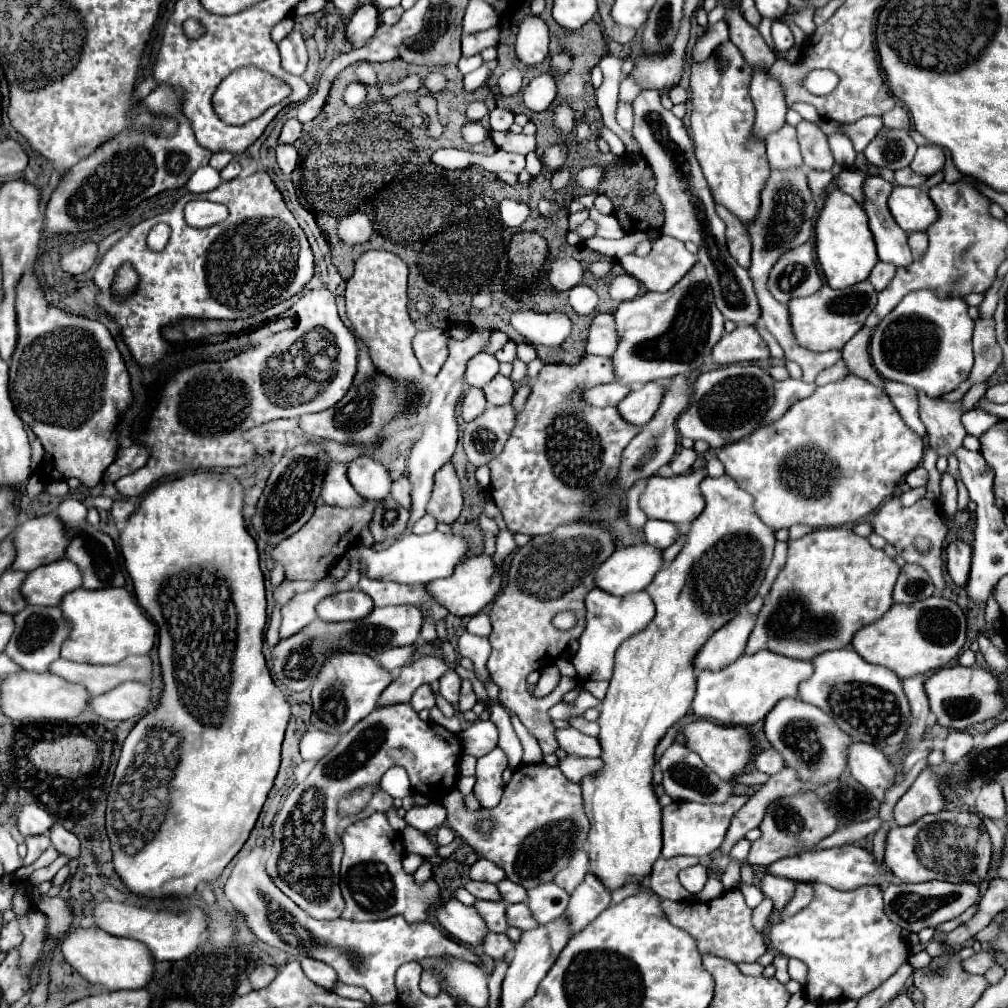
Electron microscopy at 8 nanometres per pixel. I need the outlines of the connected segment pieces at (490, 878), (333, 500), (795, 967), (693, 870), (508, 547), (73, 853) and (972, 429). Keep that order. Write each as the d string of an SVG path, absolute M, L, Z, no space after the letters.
M478 859L472 867L470 867L470 879L474 881L488 881L488 883L498 883L500 879L504 879L504 871L494 865L488 859Z
M346 463L328 465L328 473L324 477L324 487L320 497L326 505L334 505L334 507L360 507L366 503L366 499L362 499L350 485L346 477Z
M788 959L788 973L800 985L806 985L806 965L800 959Z
M694 865L694 867L686 867L680 871L680 883L690 891L690 893L700 893L704 883L708 879L708 873L706 873L706 867L704 865Z
M504 529L504 531L498 531L498 537L496 537L496 553L494 553L494 561L502 567L502 561L504 561L504 555L512 553L516 549L516 541L514 541L514 533Z
M56 823L50 829L50 839L52 839L52 845L56 847L56 851L60 855L66 855L70 859L80 857L80 841L72 833L68 833L60 823Z
M976 409L974 411L966 411L962 415L962 425L964 425L966 433L974 435L974 437L982 435L984 431L988 431L988 427L992 427L996 421L1000 421L1000 419L994 417L994 415L990 415L990 413L976 411Z

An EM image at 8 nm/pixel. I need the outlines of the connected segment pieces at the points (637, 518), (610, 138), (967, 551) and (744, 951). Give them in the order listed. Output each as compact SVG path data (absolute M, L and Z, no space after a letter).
M646 477L640 479L640 481L636 481L636 485L632 487L632 491L626 493L626 499L628 499L628 523L630 523L630 527L636 529L636 531L642 531L644 523L648 521L646 515L644 515L644 511L642 511L640 505L638 505L638 499L640 499L640 495L642 495L642 491L644 491L644 483L648 483Z
M604 127L600 135L602 135L602 139L606 139L606 141L610 143L610 151L612 151L614 155L624 155L624 153L626 153L624 143L622 143L622 141L620 141L620 139L610 131L610 129L606 129L606 127Z
M952 541L946 549L946 569L952 581L960 587L968 581L968 571L970 571L970 561L972 561L972 547L964 541Z
M740 889L726 891L722 897L708 903L698 901L662 901L662 909L668 915L668 921L696 939L700 955L712 953L724 957L732 963L754 963L760 955L766 953L764 937L752 925L752 909L744 903Z

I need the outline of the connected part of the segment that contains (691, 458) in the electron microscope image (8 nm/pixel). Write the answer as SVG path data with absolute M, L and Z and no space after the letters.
M682 449L682 451L674 457L674 461L670 463L670 469L672 469L676 475L680 475L680 473L688 471L688 469L696 463L696 459L698 459L698 455L696 455L694 449Z

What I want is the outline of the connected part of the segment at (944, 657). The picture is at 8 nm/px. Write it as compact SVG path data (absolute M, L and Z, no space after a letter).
M928 597L910 605L892 605L882 619L862 627L854 639L852 649L862 655L864 661L888 667L900 679L916 673L928 673L942 669L958 657L966 643L966 615L964 611L944 597Z

